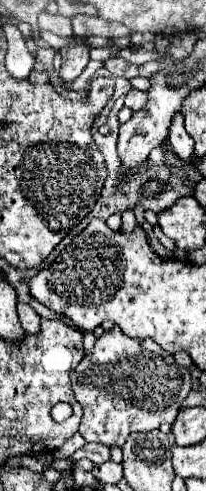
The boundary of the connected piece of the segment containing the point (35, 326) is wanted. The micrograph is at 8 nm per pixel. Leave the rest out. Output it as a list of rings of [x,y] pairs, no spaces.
[[[19,304],[19,320],[27,334],[37,334],[41,328],[41,318],[29,304]]]

